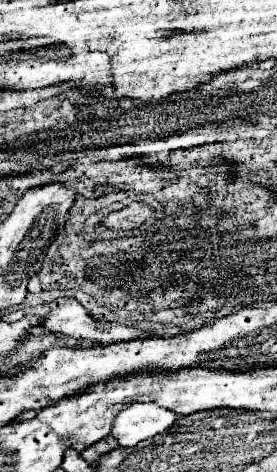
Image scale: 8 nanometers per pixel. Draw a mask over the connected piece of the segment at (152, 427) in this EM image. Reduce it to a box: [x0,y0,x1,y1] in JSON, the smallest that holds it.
[111,403,177,447]

